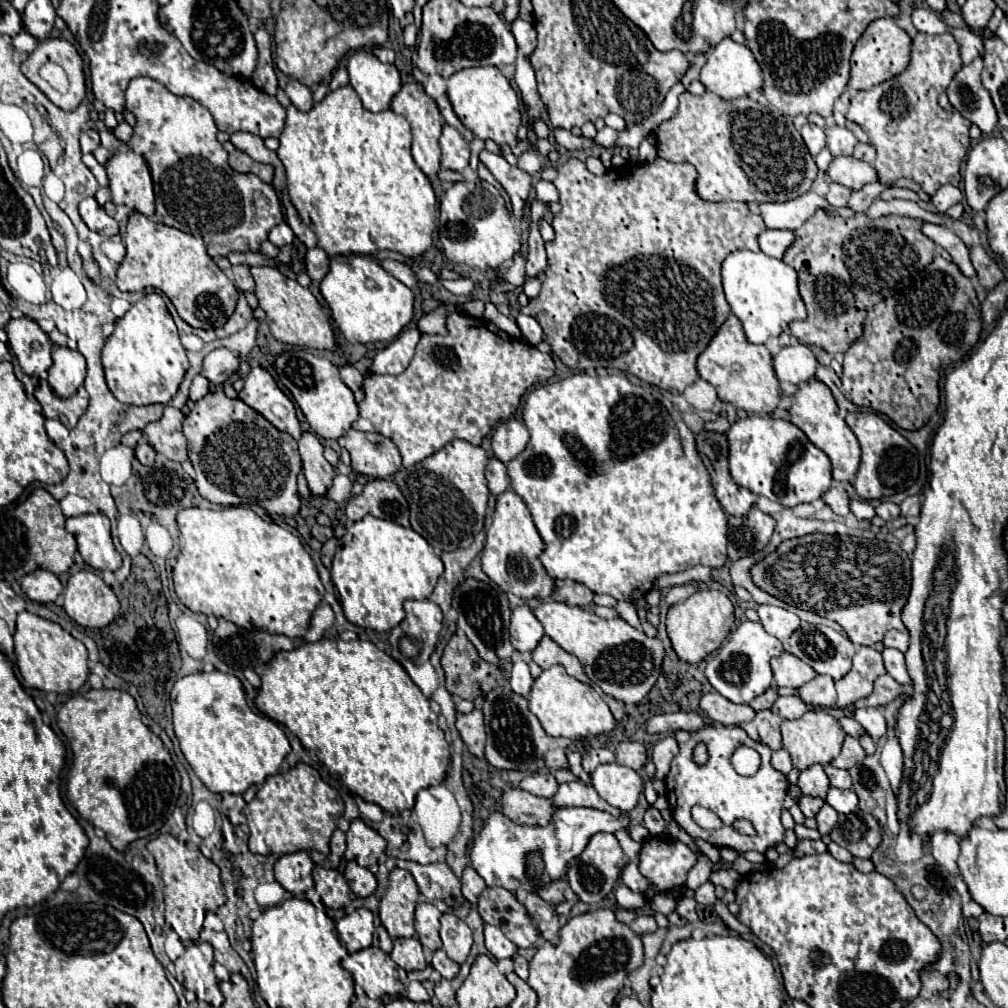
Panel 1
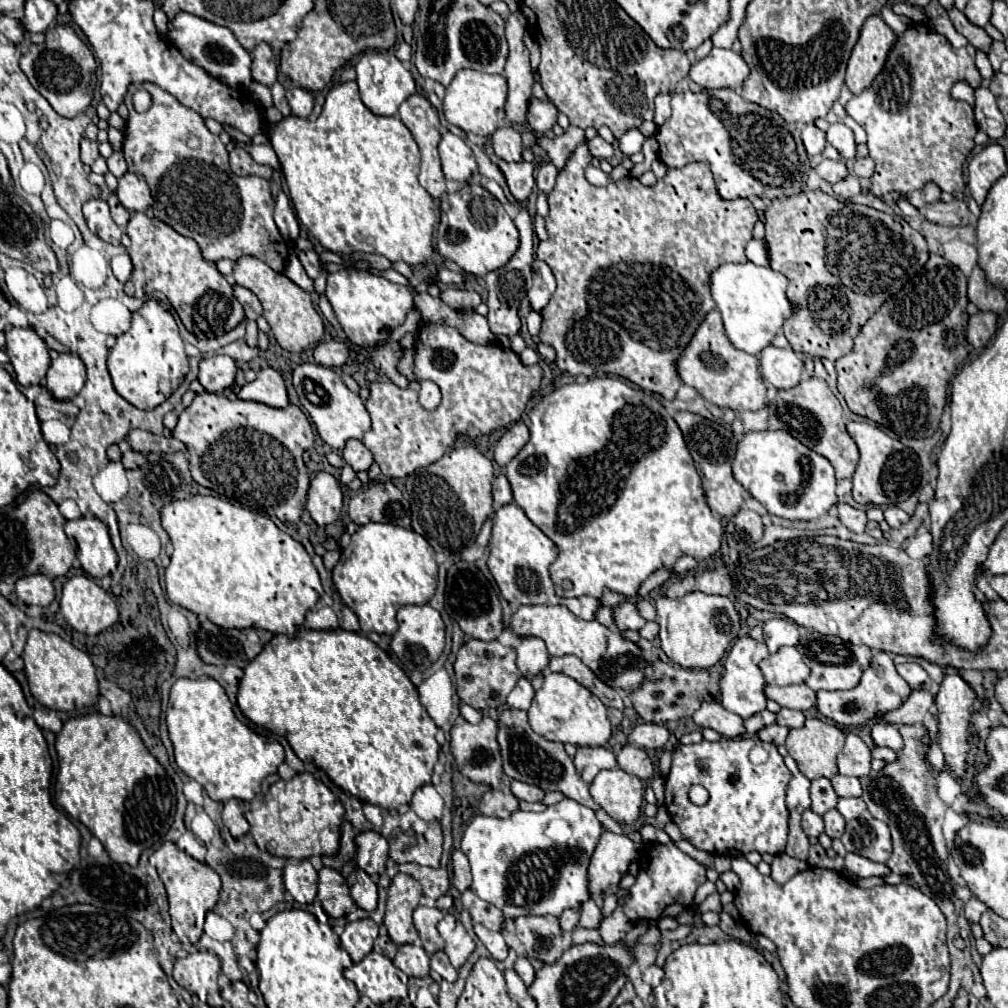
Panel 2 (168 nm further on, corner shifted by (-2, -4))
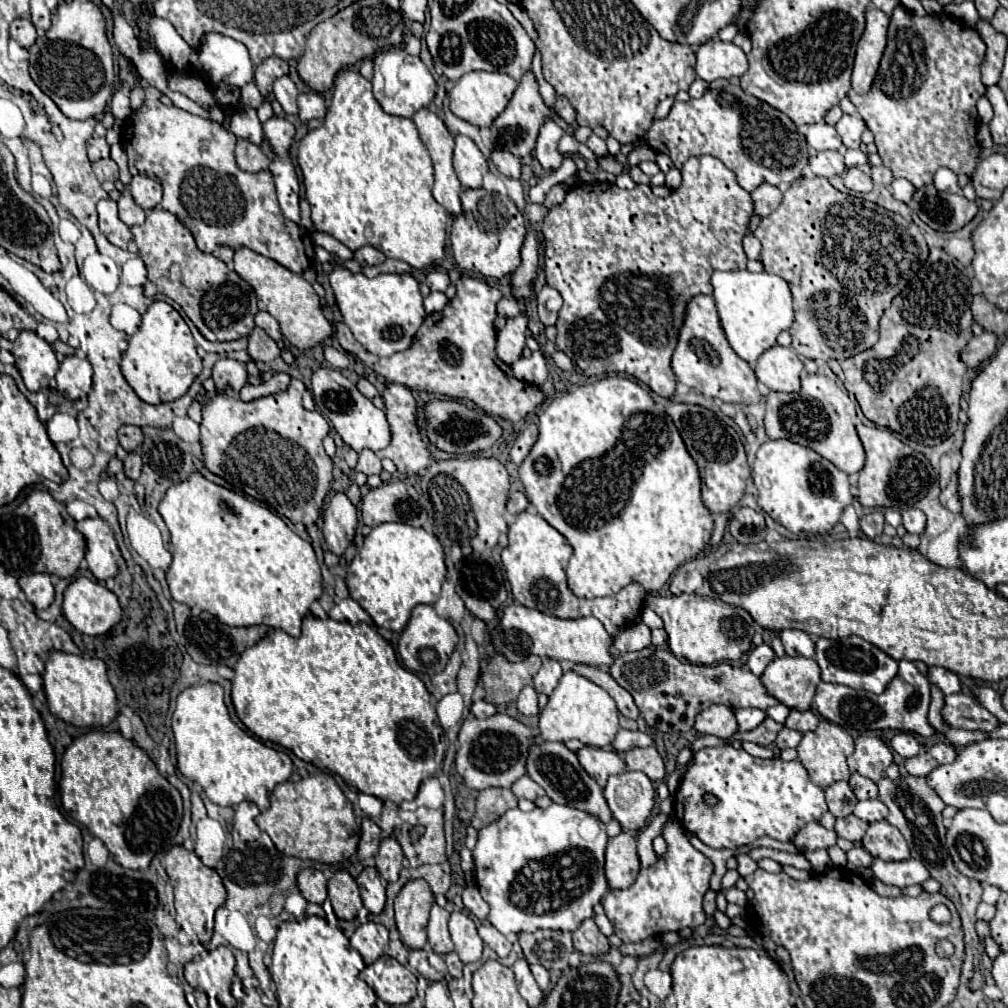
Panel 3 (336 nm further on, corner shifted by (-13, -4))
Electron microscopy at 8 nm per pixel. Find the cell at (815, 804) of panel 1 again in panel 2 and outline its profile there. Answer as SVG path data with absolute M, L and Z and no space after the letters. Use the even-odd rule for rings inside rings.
M809 809L801 815L801 829L807 837L819 837L823 833L823 819Z

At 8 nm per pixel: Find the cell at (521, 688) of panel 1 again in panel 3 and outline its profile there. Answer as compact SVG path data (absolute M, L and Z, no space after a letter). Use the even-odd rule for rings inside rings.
M526 685L520 691L520 695L516 699L516 707L518 707L518 711L522 715L528 715L528 717L538 715L538 693L536 693L536 689L532 685Z

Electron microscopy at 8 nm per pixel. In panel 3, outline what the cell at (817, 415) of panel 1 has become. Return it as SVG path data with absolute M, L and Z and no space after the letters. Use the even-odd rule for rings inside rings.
M802 373L802 389L798 393L776 393L776 391L772 391L766 395L764 425L766 425L766 433L770 439L790 439L794 443L810 447L816 453L820 453L824 459L832 461L838 469L842 469L848 475L858 473L864 467L864 459L866 459L862 441L858 439L856 427L854 427L854 419L856 419L856 409L854 409L854 403L850 401L850 397L846 393L842 393L832 379L822 377L822 375Z

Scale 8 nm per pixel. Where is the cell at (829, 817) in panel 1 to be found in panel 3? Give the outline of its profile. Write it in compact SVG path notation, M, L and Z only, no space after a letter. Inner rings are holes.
M848 815L846 819L836 819L836 833L848 841L860 841L864 835L864 823L856 815Z

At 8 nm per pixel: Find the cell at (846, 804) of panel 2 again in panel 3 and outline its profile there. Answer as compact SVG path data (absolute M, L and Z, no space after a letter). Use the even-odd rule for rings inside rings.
M866 799L858 801L854 807L854 815L860 817L862 821L882 821L886 817L886 805L878 799Z

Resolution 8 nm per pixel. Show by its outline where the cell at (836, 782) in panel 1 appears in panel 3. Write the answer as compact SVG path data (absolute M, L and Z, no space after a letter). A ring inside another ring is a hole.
M852 773L848 785L852 787L856 799L876 799L878 797L876 783L872 779L866 779L866 777L858 775L858 773Z

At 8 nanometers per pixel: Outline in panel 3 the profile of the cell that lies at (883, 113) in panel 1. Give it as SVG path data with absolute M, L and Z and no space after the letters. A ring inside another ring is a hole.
M906 7L894 9L888 29L888 45L872 89L866 95L850 93L850 101L856 105L858 113L874 133L878 155L896 179L904 177L916 189L922 189L932 183L932 177L940 167L946 167L956 175L974 175L980 155L980 145L976 141L976 101L986 93L986 87L980 79L980 63L984 53L986 45L980 35L972 27L948 15L916 17L910 15Z

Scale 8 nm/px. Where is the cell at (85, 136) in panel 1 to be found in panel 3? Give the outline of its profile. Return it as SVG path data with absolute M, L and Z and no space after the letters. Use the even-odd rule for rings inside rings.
M92 137L88 141L88 157L90 161L98 161L102 157L108 157L110 155L110 145L106 143L106 139L100 139L100 137Z

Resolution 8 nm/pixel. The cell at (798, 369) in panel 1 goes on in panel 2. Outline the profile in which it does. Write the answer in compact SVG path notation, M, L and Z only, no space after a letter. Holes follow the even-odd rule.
M769 345L759 353L759 369L763 381L771 383L779 391L785 391L799 383L803 361L793 349L779 349Z

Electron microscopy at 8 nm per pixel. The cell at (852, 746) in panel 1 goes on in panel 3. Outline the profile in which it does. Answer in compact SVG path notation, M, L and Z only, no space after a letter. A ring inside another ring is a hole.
M864 737L856 739L856 749L848 757L850 771L858 771L860 775L878 781L886 775L888 765L892 763L892 753L880 737Z

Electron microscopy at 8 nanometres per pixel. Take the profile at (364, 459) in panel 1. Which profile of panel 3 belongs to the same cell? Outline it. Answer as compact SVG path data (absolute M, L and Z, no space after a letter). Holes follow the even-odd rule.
M364 449L360 451L358 455L358 465L356 465L356 471L358 473L364 473L364 475L378 475L382 471L382 463L378 459L378 455L370 449Z

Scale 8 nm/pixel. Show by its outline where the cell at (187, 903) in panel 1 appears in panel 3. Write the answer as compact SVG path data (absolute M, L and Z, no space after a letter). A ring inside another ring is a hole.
M182 845L170 848L161 858L161 863L170 877L174 879L174 907L176 907L176 923L196 941L202 945L210 941L214 930L214 911L224 905L226 901L226 889L220 879L220 875L206 867L192 851L184 849Z

